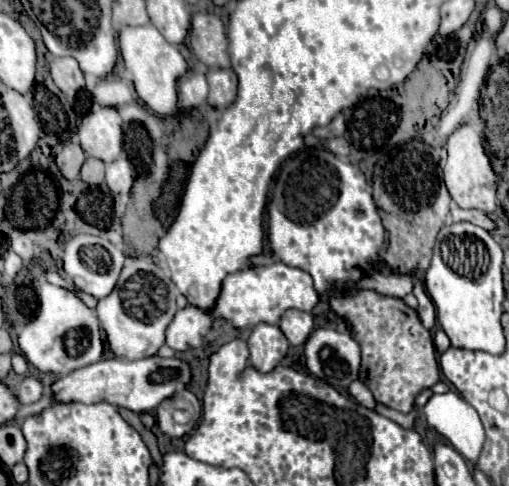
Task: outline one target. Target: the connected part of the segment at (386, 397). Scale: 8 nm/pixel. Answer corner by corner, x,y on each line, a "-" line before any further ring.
357,290
355,294
335,294
331,308
353,326
353,338
361,346
361,380
373,392
379,404
399,412
411,412
421,390
439,382
439,366
429,330
423,328
415,310
401,298
385,296
375,290

